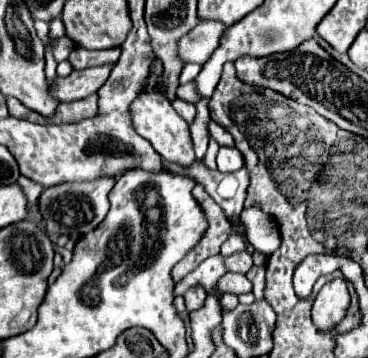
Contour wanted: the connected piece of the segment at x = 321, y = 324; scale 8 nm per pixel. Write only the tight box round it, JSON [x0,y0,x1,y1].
[312,279,350,331]

